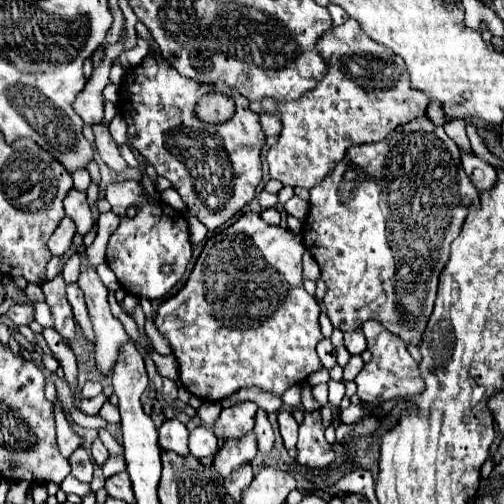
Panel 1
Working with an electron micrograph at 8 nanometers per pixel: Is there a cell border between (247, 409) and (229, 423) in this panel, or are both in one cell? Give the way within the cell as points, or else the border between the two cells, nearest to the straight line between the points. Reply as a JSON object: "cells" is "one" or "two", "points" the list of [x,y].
{"cells":"one","points":[[231,423]]}

